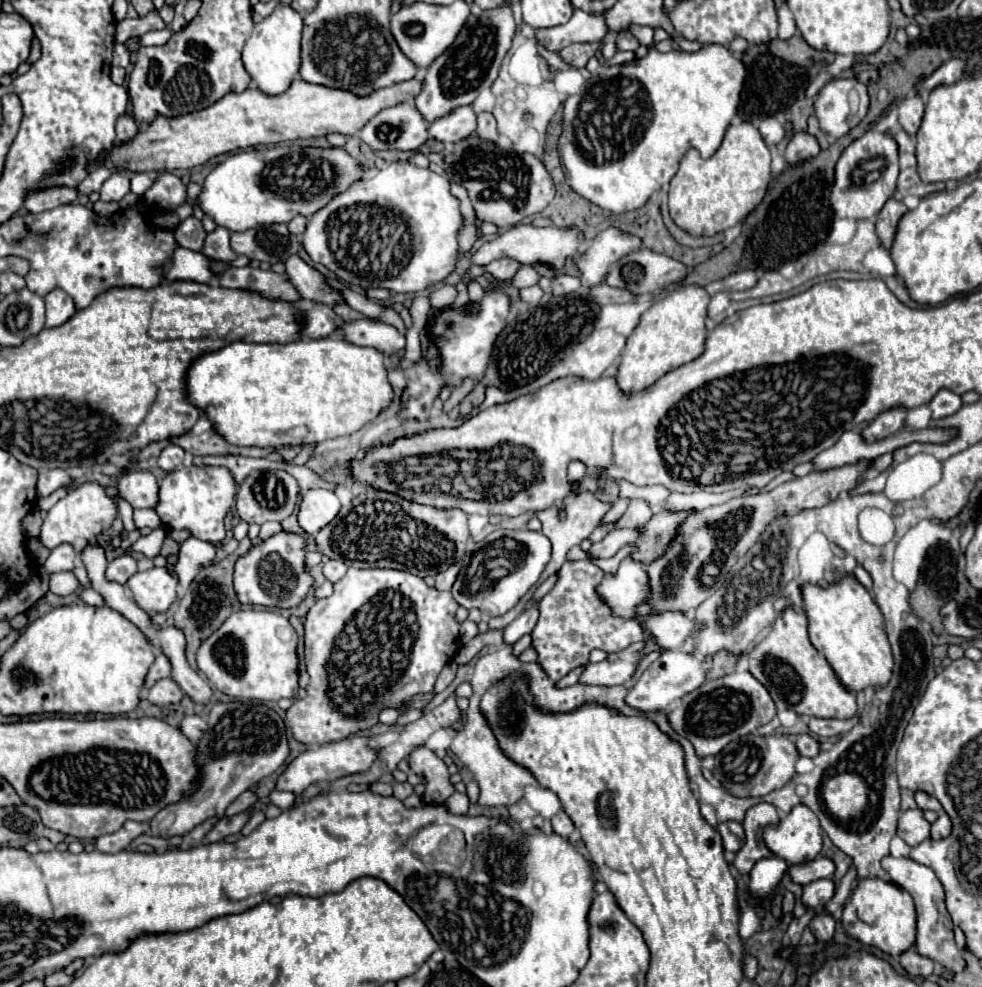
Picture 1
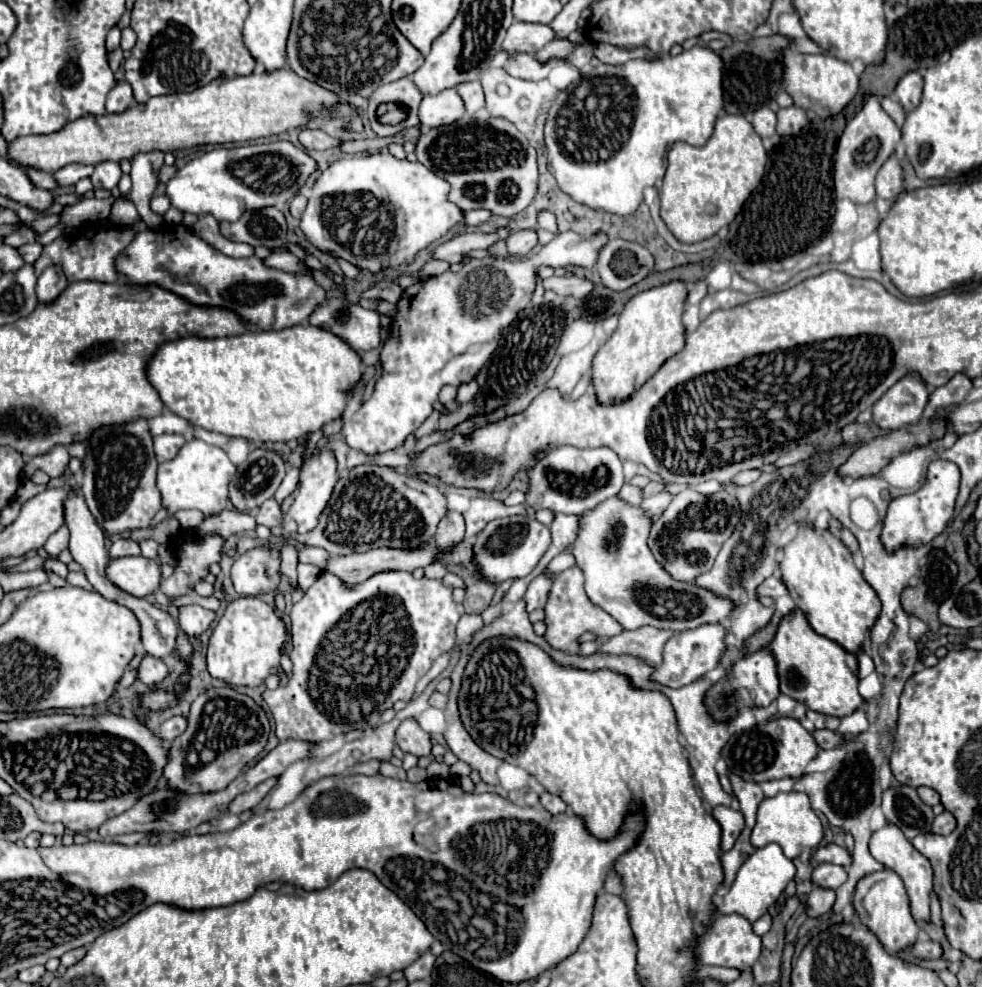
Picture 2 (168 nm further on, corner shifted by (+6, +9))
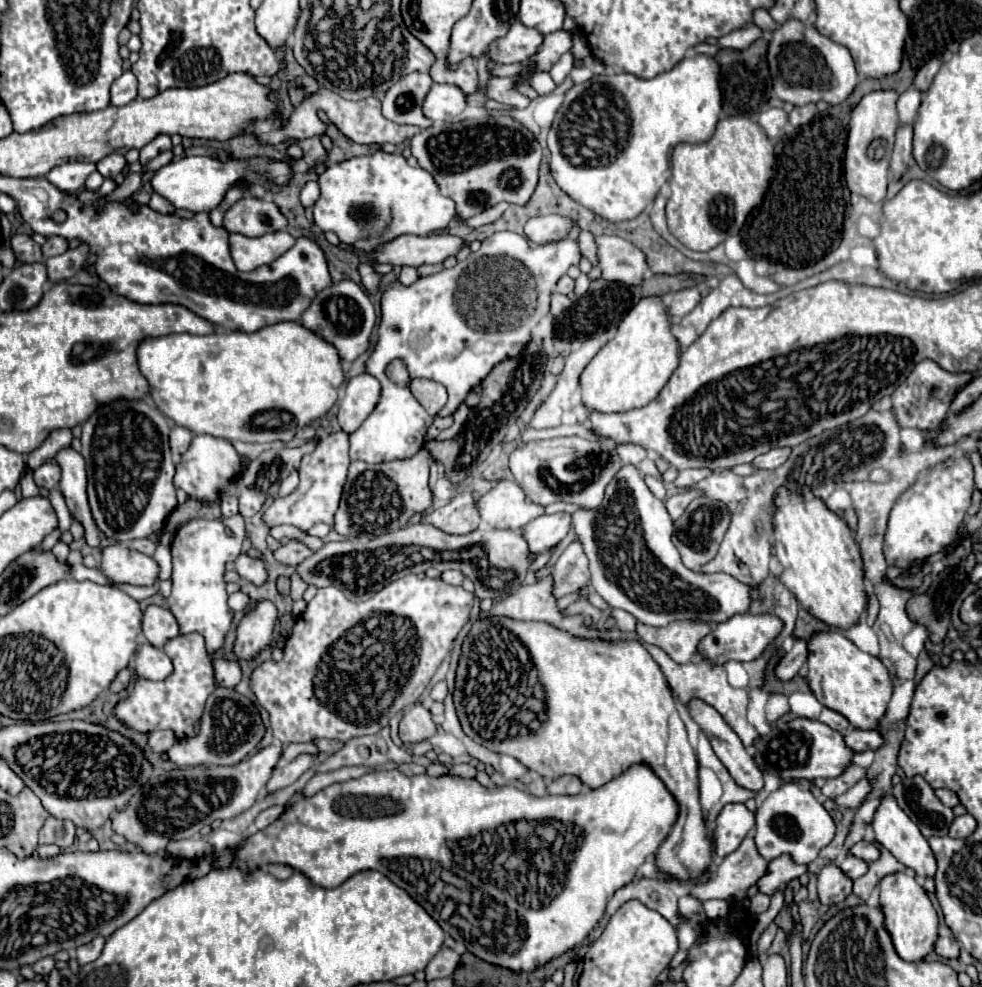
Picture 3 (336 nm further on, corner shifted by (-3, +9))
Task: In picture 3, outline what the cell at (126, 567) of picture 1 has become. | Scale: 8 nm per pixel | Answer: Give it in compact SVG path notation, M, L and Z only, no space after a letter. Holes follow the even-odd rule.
M134 539L134 541L128 543L128 547L140 551L140 553L144 553L144 555L152 555L154 549L156 549L156 543L154 543L152 539Z

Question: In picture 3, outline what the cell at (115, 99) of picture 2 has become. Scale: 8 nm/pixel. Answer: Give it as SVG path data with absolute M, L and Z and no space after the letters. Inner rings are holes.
M124 71L110 87L110 103L116 107L130 103L132 99L136 99L136 87L138 87L138 81L134 73Z

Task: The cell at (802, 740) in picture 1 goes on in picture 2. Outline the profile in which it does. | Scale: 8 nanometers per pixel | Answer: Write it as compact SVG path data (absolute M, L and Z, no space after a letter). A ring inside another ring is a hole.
M821 729L821 731L813 731L813 739L817 741L817 745L821 749L835 749L837 747L837 733L829 731L829 729Z

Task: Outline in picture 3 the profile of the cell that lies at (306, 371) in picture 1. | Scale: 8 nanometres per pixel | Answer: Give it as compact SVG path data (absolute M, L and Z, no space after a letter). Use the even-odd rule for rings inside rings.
M294 321L274 323L274 325L268 325L254 333L230 331L230 333L202 335L202 337L190 335L190 333L172 333L172 335L164 335L164 337L146 337L138 345L138 365L150 385L150 397L154 399L154 403L162 411L162 415L172 419L176 425L190 429L196 435L206 433L206 435L220 437L226 441L244 441L244 443L268 443L268 441L276 441L276 439L290 441L298 429L302 429L304 425L308 425L314 419L320 419L322 415L328 413L328 409L338 401L338 387L344 383L344 371L340 367L338 353L334 353L334 349L330 349L330 345L326 345L326 341L318 341L318 337L314 337L314 333L306 333L306 329L302 329L302 325L298 325Z

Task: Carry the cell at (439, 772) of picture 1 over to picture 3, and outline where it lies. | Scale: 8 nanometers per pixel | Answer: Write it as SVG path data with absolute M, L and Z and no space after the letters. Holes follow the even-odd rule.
M416 703L404 711L400 721L400 739L406 745L430 739L434 733L436 733L436 725L432 723L430 711L422 703Z

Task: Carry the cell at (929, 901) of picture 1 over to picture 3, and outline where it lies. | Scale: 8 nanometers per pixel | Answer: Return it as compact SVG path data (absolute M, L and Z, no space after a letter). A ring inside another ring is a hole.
M886 793L882 799L880 799L880 805L872 817L872 829L874 829L874 835L876 835L876 841L888 849L894 857L898 857L900 863L904 863L906 867L910 867L912 871L916 871L918 877L934 877L936 873L936 859L934 859L934 853L926 841L926 837L920 833L918 825L898 807L896 799Z

